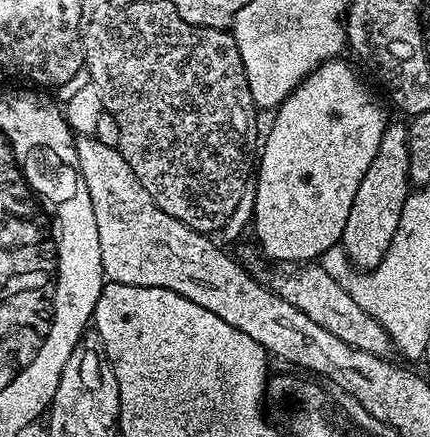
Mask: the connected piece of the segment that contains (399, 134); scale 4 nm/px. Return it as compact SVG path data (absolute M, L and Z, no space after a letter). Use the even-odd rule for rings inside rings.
M388 121L381 144L377 144L377 156L373 156L373 164L369 164L365 176L361 176L361 184L357 184L357 196L353 196L353 208L349 208L349 220L345 220L341 250L352 267L360 271L366 272L381 264L385 252L389 252L393 232L397 232L397 224L401 224L401 208L405 208L411 180L408 146L407 126Z

